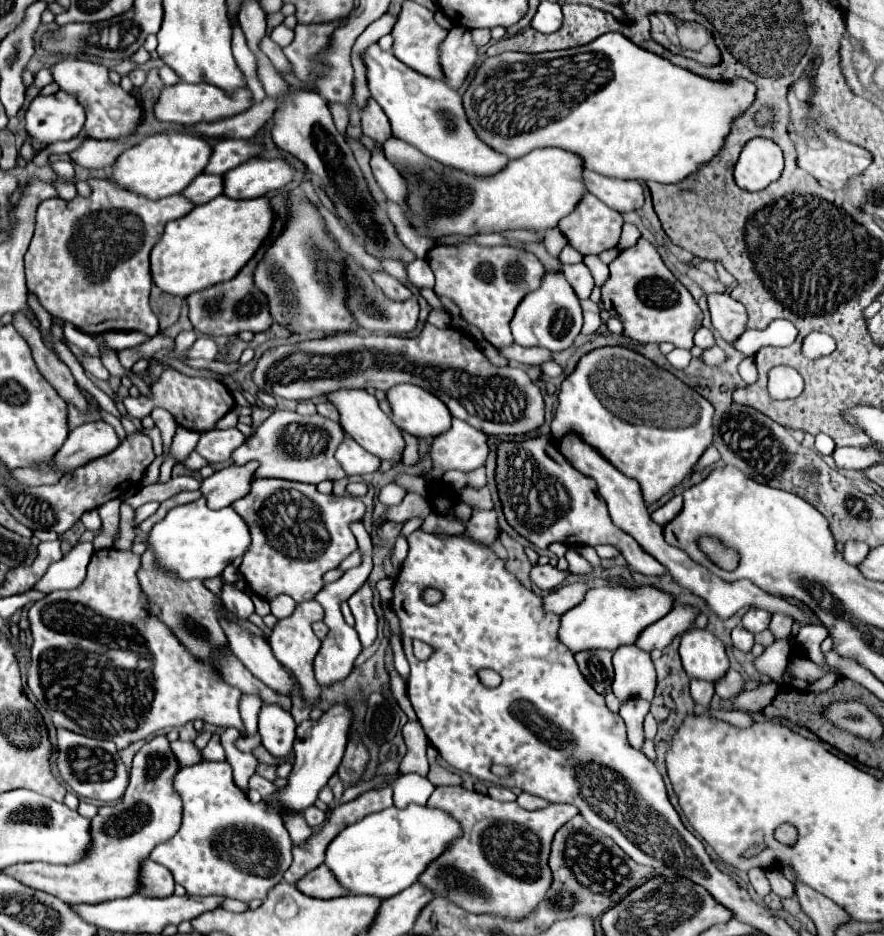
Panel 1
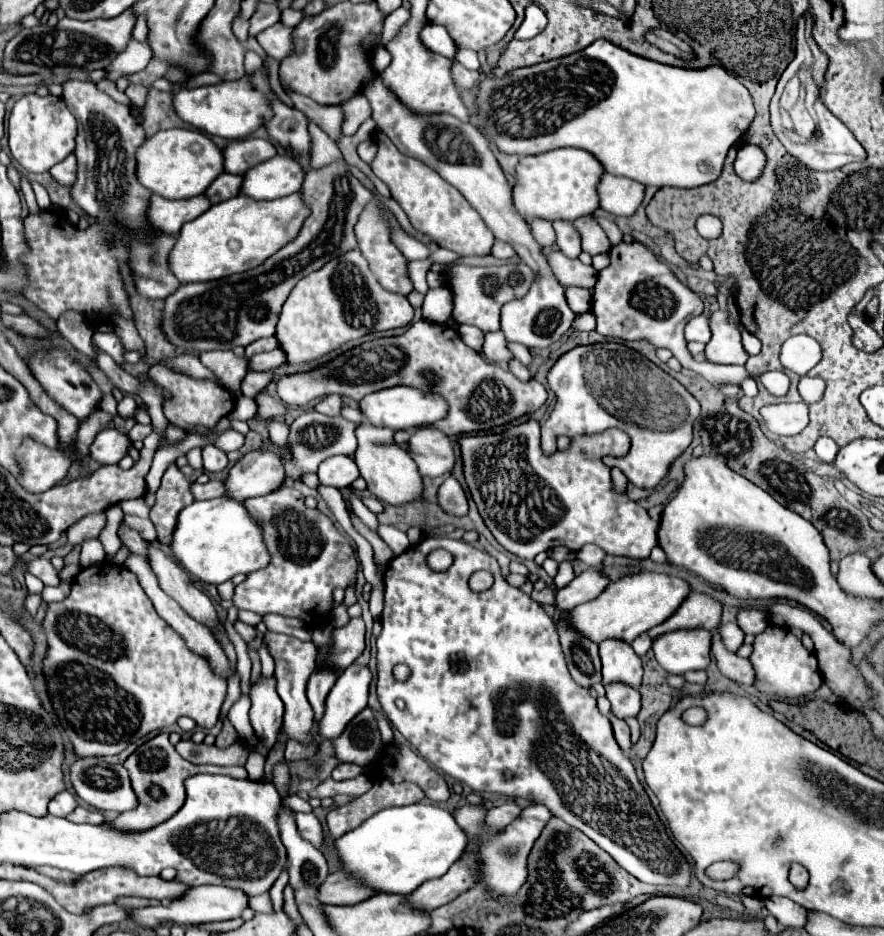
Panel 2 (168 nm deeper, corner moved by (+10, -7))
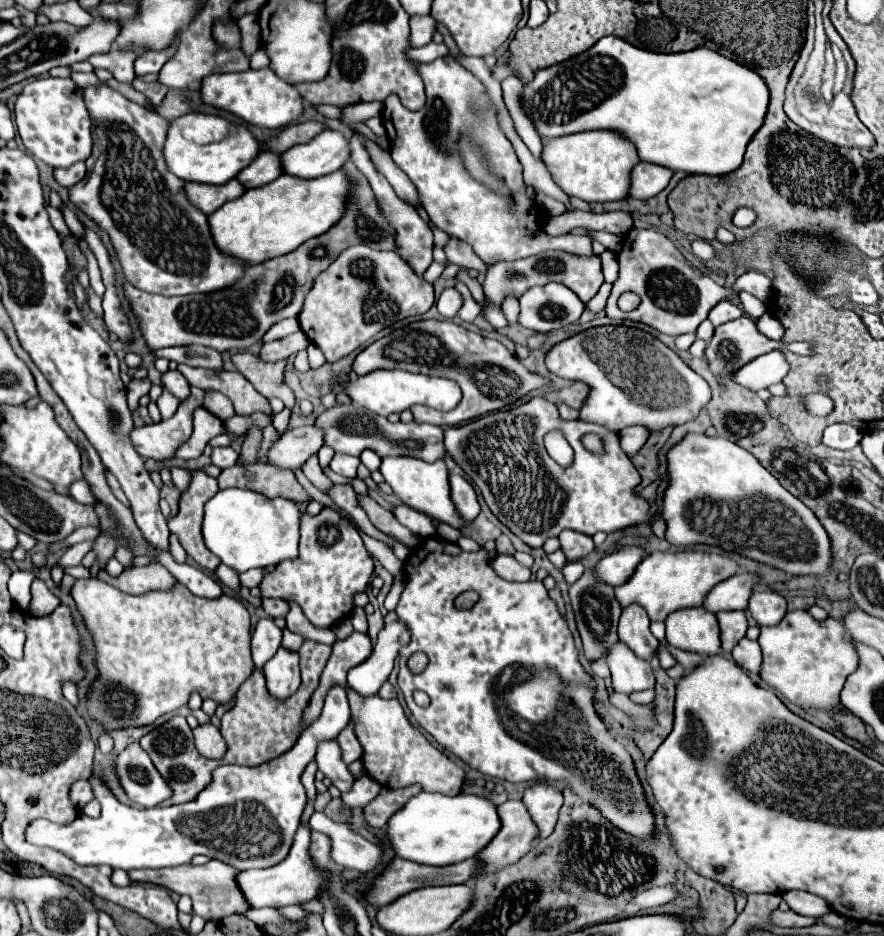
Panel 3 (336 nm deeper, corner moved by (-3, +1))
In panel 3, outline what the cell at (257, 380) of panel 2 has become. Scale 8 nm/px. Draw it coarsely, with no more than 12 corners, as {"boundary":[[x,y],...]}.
{"boundary":[[313,343],[307,347],[311,369],[326,362],[322,351]]}

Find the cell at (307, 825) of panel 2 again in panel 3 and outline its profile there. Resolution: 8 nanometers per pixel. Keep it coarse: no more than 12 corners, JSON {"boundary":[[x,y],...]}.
{"boundary":[[313,812],[309,826],[331,836],[339,866],[371,872],[381,850],[347,824]]}

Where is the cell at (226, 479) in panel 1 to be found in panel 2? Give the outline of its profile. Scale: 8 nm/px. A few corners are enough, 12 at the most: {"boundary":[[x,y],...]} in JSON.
{"boundary":[[248,452],[222,480],[226,498],[244,502],[282,486],[272,452]]}

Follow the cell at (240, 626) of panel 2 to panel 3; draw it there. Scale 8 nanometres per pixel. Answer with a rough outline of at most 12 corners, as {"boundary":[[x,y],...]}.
{"boundary":[[261,618],[251,636],[255,666],[275,656],[281,630]]}

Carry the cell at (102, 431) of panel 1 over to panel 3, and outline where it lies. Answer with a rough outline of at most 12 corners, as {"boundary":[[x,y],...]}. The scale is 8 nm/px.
{"boundary":[[201,388],[173,418],[131,432],[143,458],[173,460],[191,436],[191,412],[203,406]]}

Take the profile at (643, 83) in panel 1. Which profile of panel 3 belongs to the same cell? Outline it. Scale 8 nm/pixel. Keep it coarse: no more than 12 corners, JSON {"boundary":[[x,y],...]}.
{"boundary":[[605,36],[539,70],[539,136],[615,130],[687,174],[741,166],[769,88],[709,48]]}

